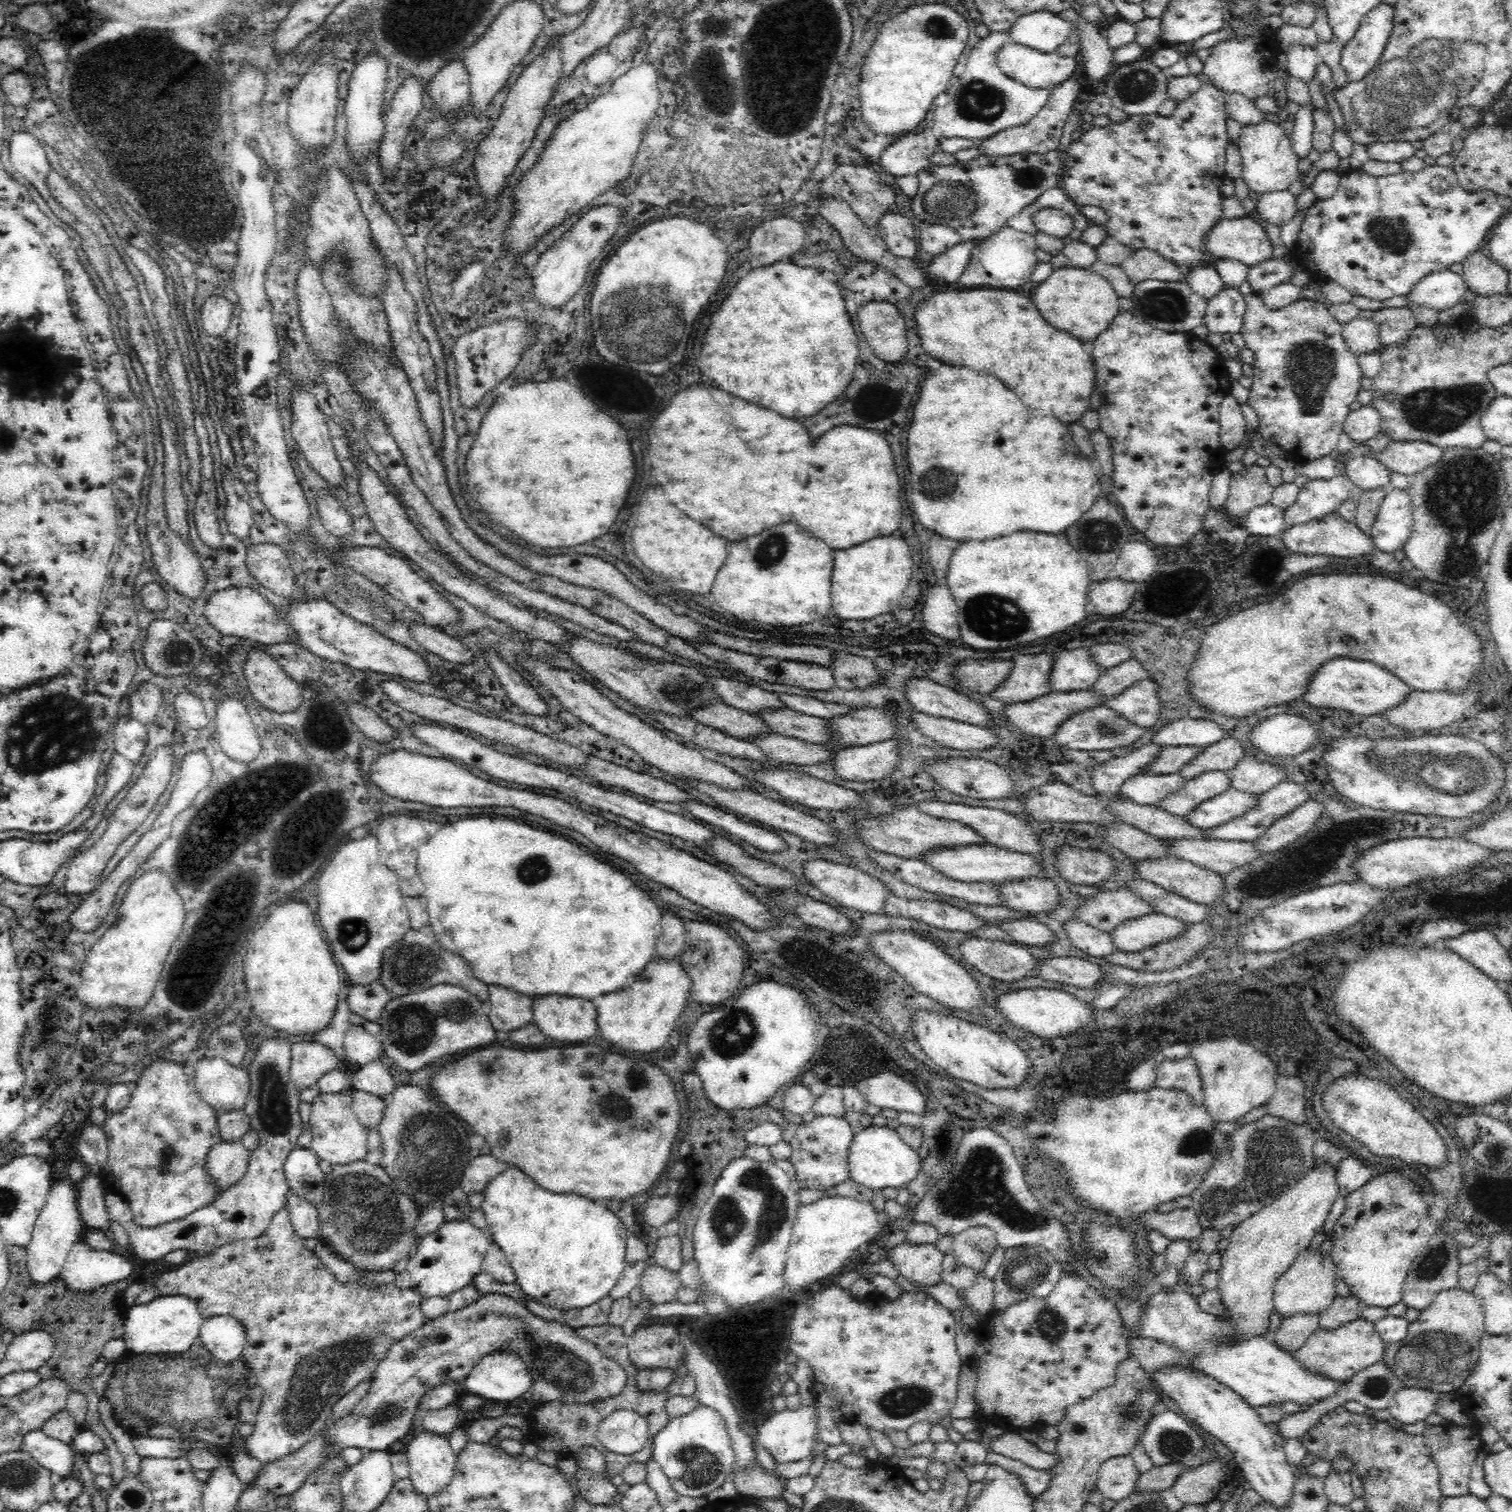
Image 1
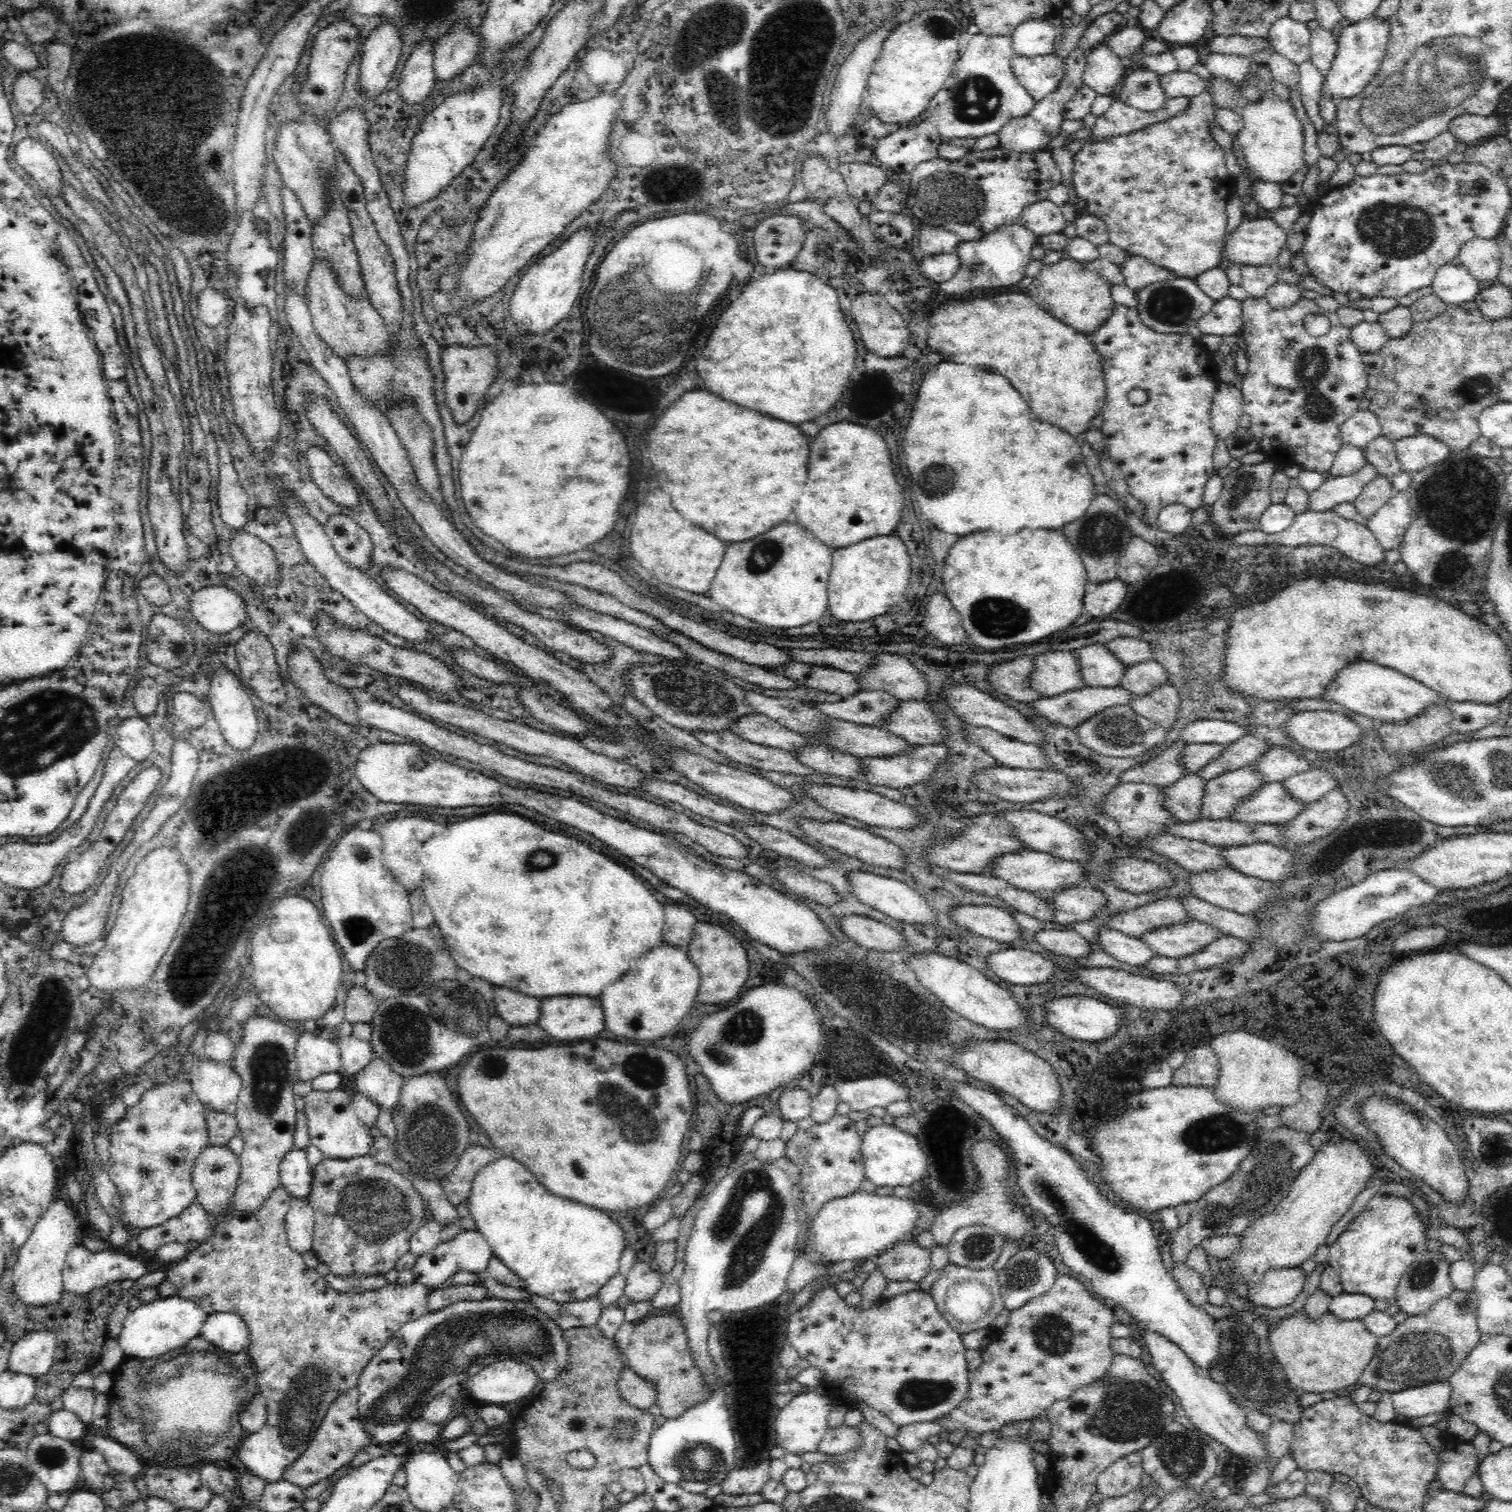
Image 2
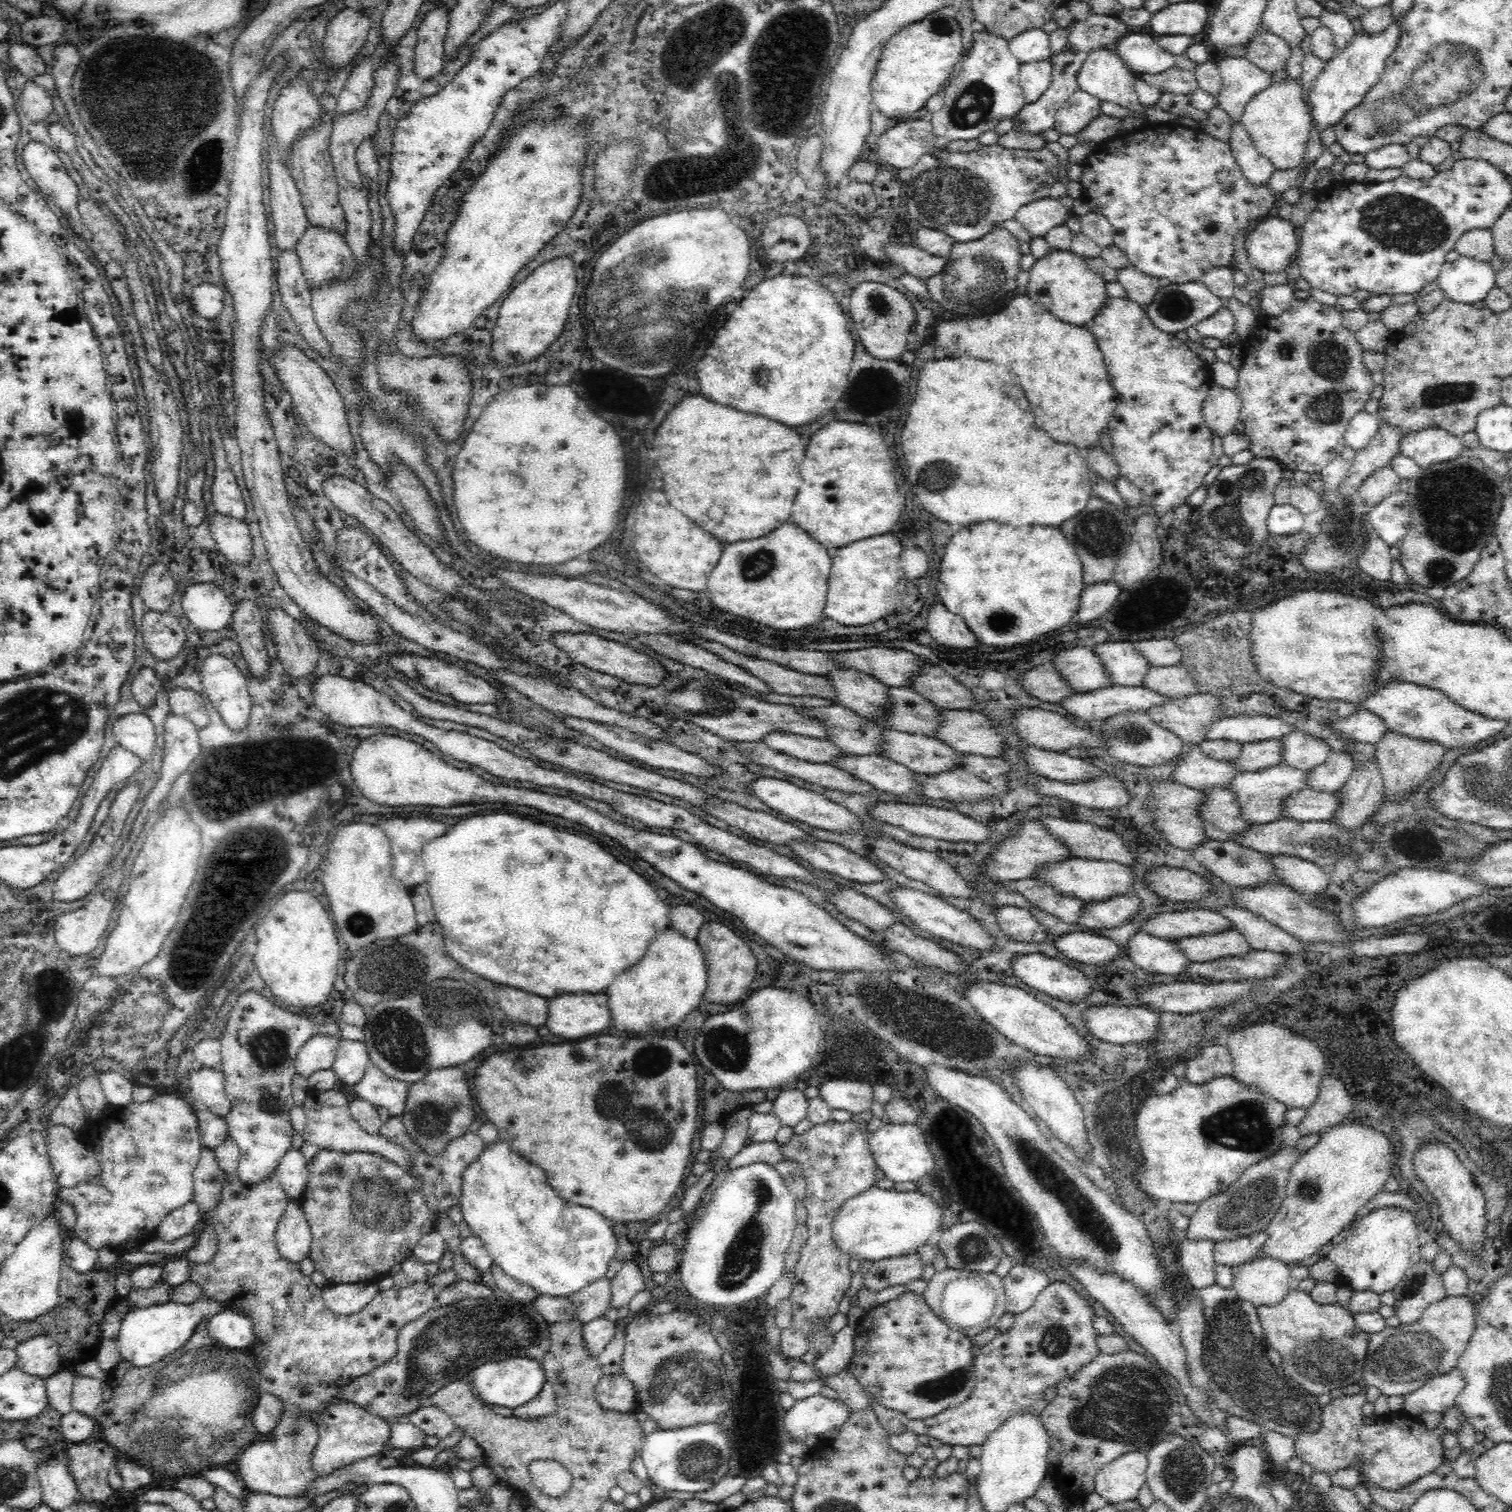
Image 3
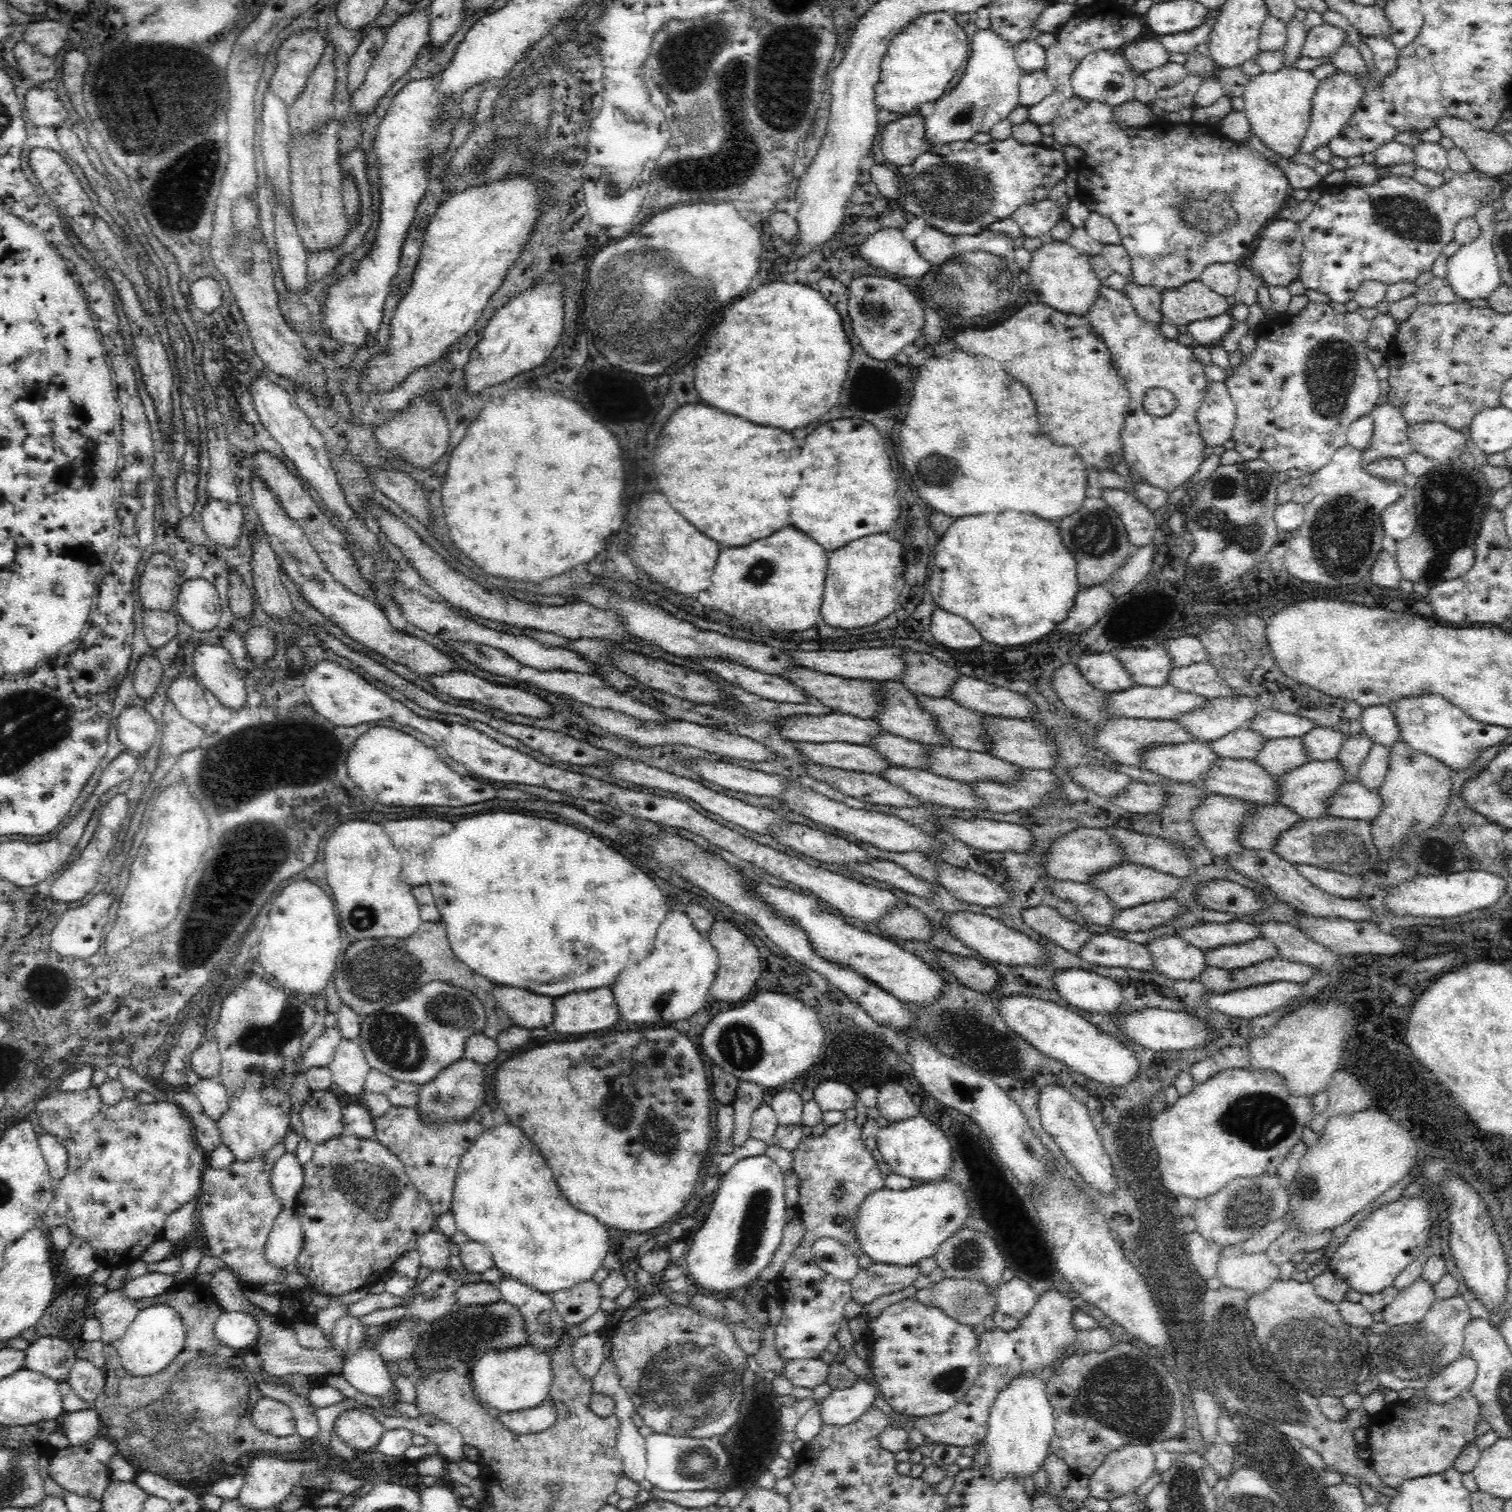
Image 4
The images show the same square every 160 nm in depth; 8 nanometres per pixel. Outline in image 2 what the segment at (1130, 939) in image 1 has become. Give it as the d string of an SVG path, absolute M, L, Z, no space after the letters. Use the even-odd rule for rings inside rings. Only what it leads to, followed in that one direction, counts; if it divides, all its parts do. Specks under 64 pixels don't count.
M1191 918L1188 922L1148 930L1136 939L1144 942L1155 955L1181 958L1202 950L1220 934L1220 930Z

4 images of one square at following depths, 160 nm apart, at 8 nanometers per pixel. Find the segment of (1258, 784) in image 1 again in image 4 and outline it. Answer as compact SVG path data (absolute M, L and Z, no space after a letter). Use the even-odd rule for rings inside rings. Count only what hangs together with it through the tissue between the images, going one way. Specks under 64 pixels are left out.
M1314 727L1300 736L1308 761L1327 761L1336 758L1342 746L1342 733L1326 727Z

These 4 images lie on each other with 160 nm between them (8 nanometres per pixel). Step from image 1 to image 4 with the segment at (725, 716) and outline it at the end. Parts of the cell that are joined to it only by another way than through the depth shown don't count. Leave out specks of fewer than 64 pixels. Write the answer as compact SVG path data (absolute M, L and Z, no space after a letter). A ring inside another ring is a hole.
M798 742L794 747L810 763L842 770L879 774L890 766L887 758L882 757L876 749L864 744Z

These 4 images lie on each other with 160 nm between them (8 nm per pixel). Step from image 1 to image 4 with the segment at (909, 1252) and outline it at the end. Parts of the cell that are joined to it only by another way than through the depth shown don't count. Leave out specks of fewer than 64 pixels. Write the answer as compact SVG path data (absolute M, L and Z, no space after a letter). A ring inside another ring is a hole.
M873 1262L866 1270L860 1269L849 1281L851 1298L860 1305L870 1304L880 1296L913 1286L920 1274L917 1264L900 1266Z

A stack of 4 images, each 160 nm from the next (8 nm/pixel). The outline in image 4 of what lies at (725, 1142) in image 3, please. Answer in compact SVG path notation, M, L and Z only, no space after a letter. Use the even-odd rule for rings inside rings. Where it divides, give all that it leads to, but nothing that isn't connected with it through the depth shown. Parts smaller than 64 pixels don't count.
M740 1082L736 1098L732 1101L734 1124L730 1140L734 1148L741 1147L750 1137L752 1113L763 1104L762 1096L766 1091L752 1082Z

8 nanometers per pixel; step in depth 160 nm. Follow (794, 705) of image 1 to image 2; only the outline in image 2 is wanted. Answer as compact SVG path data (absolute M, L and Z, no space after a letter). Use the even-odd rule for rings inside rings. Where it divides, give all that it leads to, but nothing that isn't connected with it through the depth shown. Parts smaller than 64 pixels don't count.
M858 691L838 702L810 703L828 718L842 719L871 727L880 726L884 718L896 708L898 699L886 691Z

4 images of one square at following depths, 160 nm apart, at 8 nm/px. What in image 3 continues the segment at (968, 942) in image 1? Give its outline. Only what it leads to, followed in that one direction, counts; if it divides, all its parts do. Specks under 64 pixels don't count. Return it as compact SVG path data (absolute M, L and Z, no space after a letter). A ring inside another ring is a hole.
M1042 953L1013 957L1011 969L1017 980L1064 1002L1080 1000L1090 992L1090 981L1082 972Z

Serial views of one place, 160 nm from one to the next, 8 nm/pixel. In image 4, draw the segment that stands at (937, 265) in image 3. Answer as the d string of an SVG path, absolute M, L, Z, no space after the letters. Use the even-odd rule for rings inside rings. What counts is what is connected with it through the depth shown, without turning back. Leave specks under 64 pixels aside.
M895 228L880 229L862 243L862 258L872 266L884 268L892 274L923 278L934 266L916 250L903 231Z

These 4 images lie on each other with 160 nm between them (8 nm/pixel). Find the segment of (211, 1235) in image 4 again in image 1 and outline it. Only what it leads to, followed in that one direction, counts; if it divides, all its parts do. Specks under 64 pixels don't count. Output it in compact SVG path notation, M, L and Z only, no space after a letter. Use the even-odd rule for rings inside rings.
M284 1207L280 1209L272 1218L267 1231L259 1237L248 1239L247 1241L228 1242L227 1245L218 1247L212 1256L206 1258L198 1258L196 1262L190 1264L182 1264L178 1270L174 1272L166 1272L156 1279L154 1283L160 1296L181 1295L192 1299L199 1308L200 1315L206 1320L212 1317L223 1315L236 1318L244 1327L247 1334L247 1346L242 1352L241 1360L252 1371L255 1376L256 1383L244 1391L243 1398L240 1398L237 1411L239 1413L237 1424L237 1433L247 1438L245 1448L253 1458L257 1458L259 1462L274 1462L278 1458L284 1457L284 1454L296 1452L301 1446L304 1446L312 1437L318 1435L331 1419L332 1412L337 1406L337 1402L344 1398L353 1388L364 1381L369 1381L373 1377L377 1366L381 1364L386 1354L392 1350L394 1344L402 1342L412 1331L418 1330L426 1321L421 1311L421 1302L423 1300L420 1294L410 1289L400 1290L394 1283L383 1283L376 1285L370 1281L370 1274L378 1274L378 1272L368 1272L366 1269L355 1268L354 1281L349 1281L346 1285L340 1283L330 1268L326 1266L317 1256L314 1250L309 1250L304 1245L304 1238L295 1233L293 1224L288 1217L288 1209Z

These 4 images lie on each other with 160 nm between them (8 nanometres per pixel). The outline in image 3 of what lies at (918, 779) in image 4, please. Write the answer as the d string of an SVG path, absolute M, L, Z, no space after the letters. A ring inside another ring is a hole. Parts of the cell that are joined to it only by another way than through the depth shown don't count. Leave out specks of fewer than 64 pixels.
M840 754L830 765L844 770L854 779L866 782L878 791L902 797L915 794L914 773L904 765L878 755Z

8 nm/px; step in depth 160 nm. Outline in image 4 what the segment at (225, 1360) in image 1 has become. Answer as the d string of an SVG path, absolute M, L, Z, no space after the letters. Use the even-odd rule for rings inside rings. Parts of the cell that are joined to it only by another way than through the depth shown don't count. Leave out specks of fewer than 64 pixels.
M223 1311L213 1330L222 1345L232 1349L247 1349L257 1343L258 1327L248 1313Z

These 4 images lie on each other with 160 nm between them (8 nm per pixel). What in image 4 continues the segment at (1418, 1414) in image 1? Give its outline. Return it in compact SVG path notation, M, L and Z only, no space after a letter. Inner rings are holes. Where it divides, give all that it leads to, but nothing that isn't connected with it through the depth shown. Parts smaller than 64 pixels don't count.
M1458 1358L1456 1362L1445 1366L1434 1378L1423 1386L1424 1397L1428 1401L1445 1403L1460 1396L1462 1391L1470 1388L1476 1376L1476 1362L1470 1358Z

